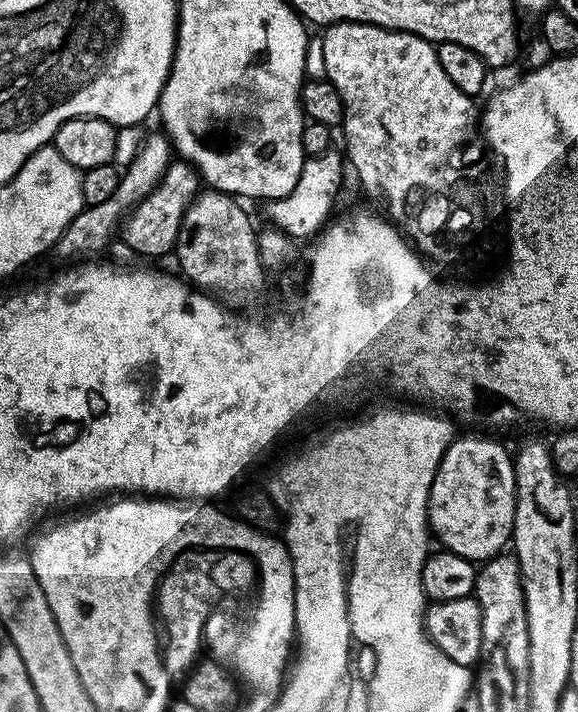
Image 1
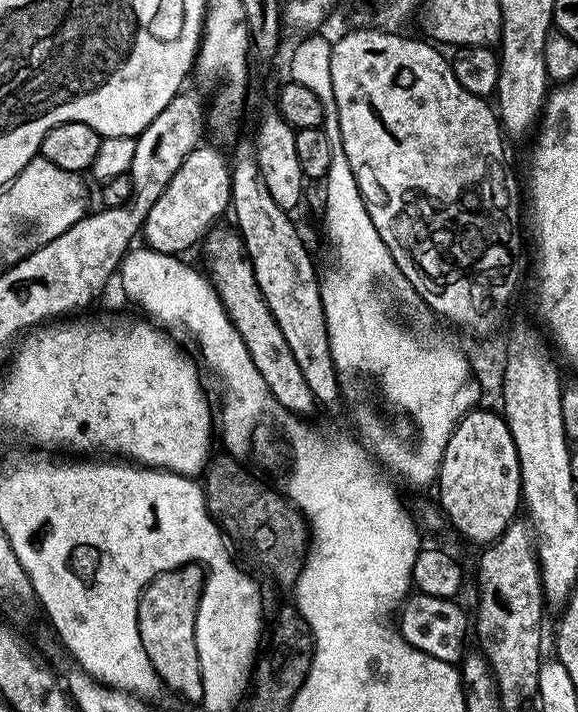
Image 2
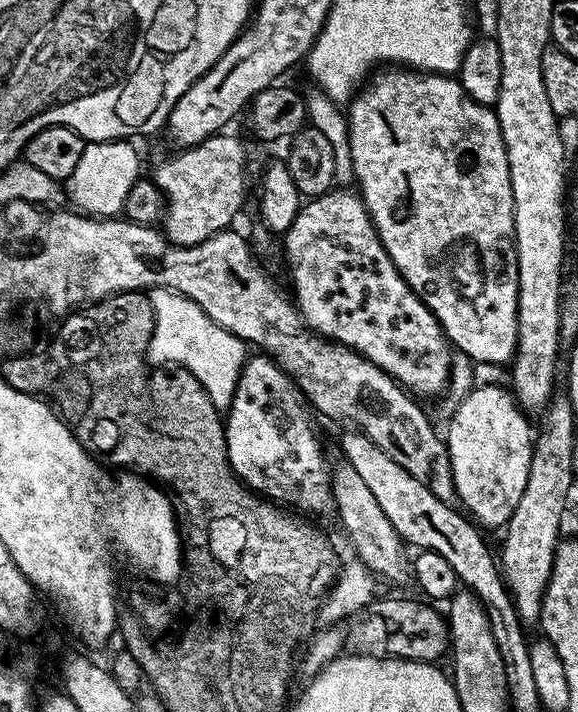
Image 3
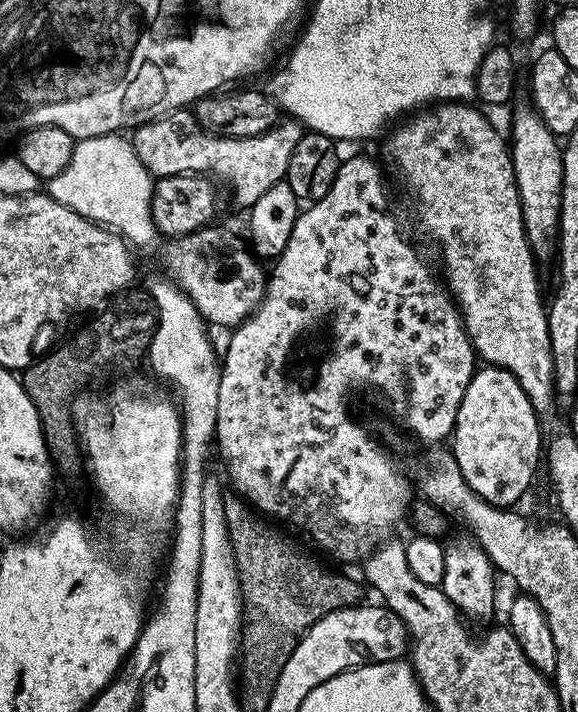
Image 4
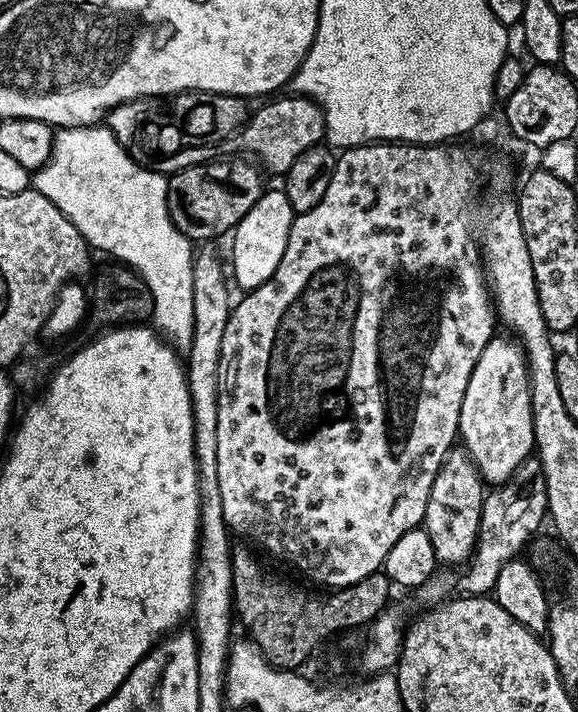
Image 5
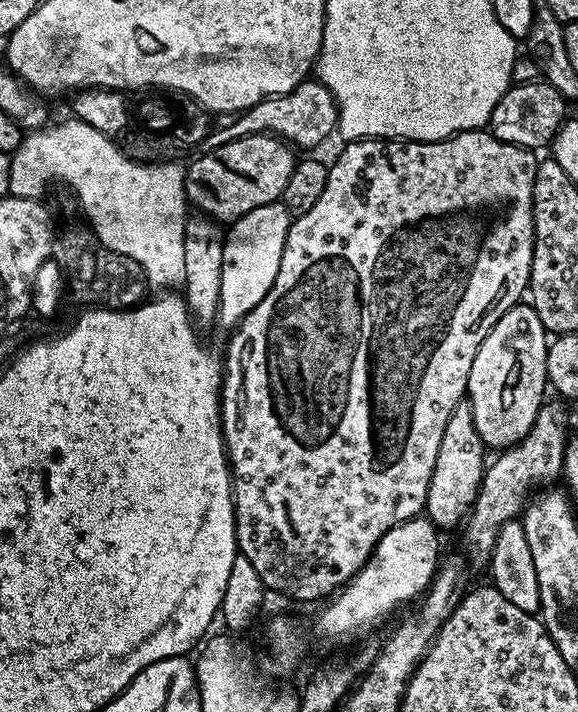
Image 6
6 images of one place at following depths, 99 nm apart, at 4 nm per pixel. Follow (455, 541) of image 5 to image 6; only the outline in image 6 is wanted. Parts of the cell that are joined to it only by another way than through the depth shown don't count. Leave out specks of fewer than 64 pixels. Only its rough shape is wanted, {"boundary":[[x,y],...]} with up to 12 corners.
{"boundary":[[472,405],[454,406],[424,503],[437,529],[471,513],[486,446]]}

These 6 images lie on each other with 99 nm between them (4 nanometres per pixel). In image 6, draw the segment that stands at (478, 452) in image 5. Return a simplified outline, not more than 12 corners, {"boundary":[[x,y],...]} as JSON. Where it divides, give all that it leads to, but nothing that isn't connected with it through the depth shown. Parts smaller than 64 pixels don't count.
{"boundary":[[531,303],[494,321],[466,400],[489,449],[530,434],[549,339]]}

